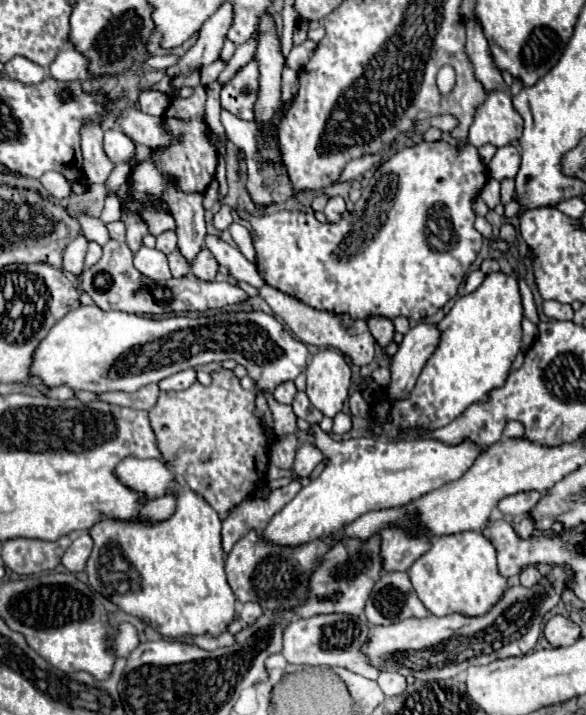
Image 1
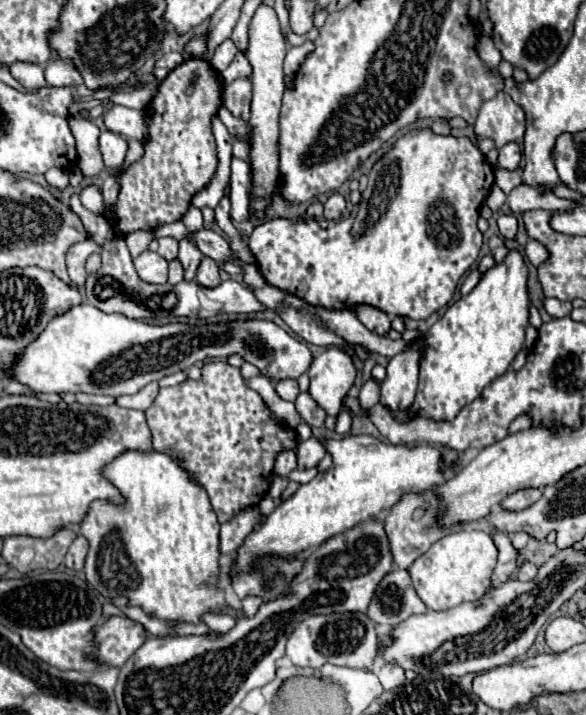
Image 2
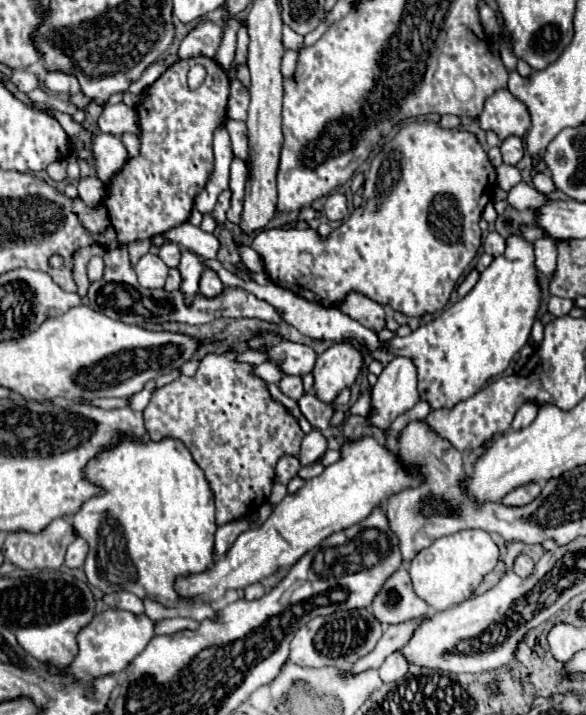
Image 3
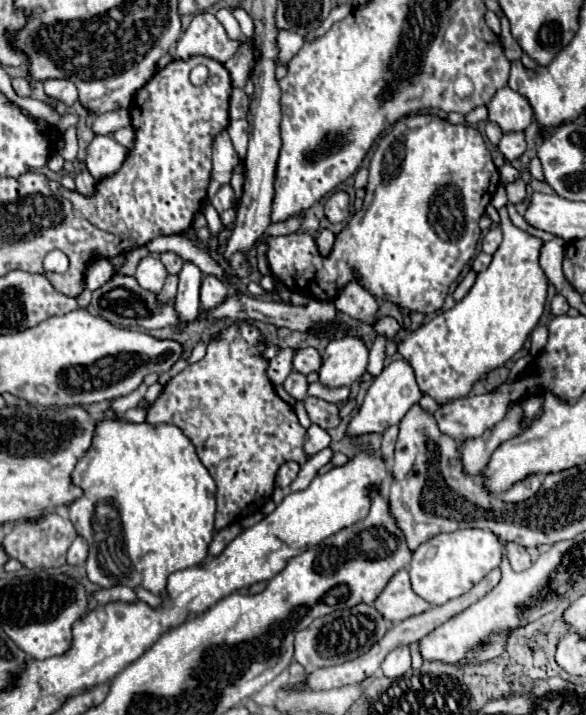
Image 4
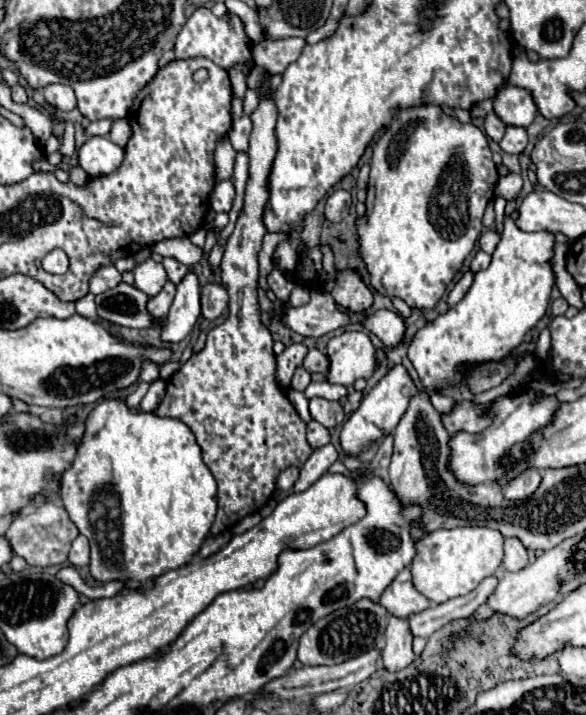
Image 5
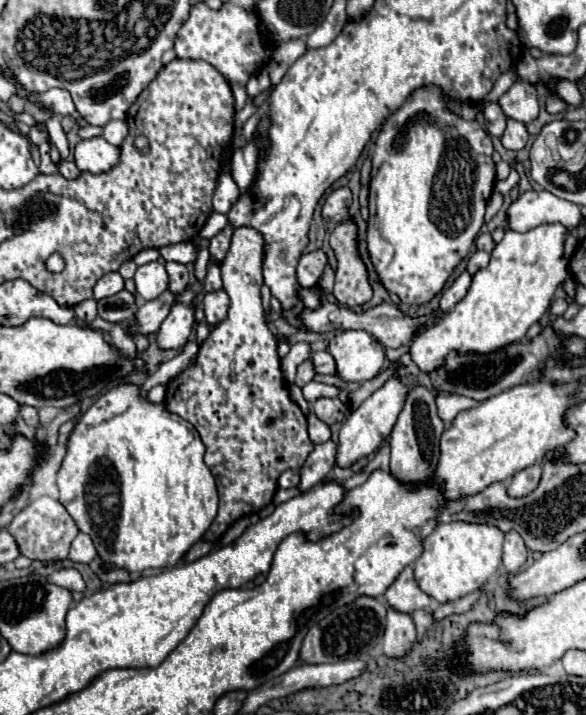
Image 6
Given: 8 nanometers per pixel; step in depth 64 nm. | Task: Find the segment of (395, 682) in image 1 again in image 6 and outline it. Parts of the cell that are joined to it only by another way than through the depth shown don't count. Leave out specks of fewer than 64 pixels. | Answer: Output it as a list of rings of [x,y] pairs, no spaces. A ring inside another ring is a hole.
[[[388,608],[388,622],[384,632],[384,654],[386,656],[404,656],[416,640],[416,626],[410,614]]]

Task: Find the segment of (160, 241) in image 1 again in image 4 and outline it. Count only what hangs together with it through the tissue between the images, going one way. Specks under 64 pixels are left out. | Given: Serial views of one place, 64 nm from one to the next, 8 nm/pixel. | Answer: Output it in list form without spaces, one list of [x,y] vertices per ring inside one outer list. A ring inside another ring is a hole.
[[[166,252],[166,254],[162,254],[160,260],[162,260],[162,264],[166,266],[168,274],[174,274],[174,276],[178,276],[180,270],[182,270],[182,266],[184,266],[182,258],[180,258],[178,254],[174,254],[174,252]]]

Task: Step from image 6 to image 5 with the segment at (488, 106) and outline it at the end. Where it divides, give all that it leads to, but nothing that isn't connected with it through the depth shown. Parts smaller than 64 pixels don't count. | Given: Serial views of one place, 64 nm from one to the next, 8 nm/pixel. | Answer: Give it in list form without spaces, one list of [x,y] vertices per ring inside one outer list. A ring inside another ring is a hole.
[[[488,112],[488,116],[484,118],[484,130],[486,130],[486,134],[488,134],[494,142],[500,142],[502,136],[504,136],[506,124],[498,118],[496,112]]]

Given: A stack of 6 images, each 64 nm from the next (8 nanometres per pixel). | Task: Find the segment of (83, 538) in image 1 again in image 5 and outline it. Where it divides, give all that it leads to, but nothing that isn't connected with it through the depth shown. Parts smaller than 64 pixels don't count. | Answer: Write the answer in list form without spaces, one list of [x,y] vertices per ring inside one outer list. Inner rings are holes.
[[[78,534],[78,538],[72,542],[68,562],[74,564],[74,566],[86,566],[90,562],[90,546],[88,546],[88,538],[86,536]]]

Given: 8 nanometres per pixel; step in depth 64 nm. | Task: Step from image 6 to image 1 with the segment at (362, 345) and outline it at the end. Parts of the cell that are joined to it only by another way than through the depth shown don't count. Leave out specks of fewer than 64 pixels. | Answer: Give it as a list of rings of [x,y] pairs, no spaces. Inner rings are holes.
[[[334,348],[320,350],[316,356],[312,356],[306,378],[306,394],[312,404],[324,416],[334,418],[344,406],[352,382],[352,370],[346,356]]]

